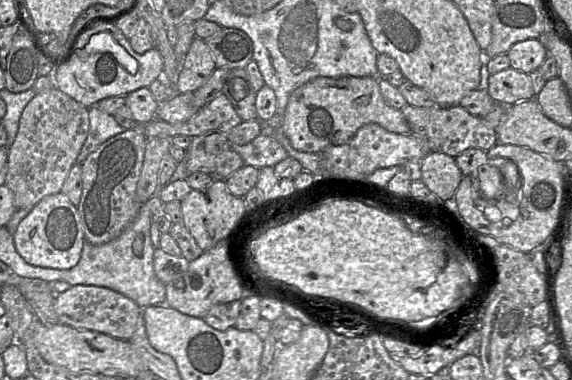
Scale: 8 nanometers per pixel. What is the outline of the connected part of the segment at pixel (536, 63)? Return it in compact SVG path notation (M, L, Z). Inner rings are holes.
M530 38L512 45L507 52L510 67L529 74L541 66L548 52L539 38Z

